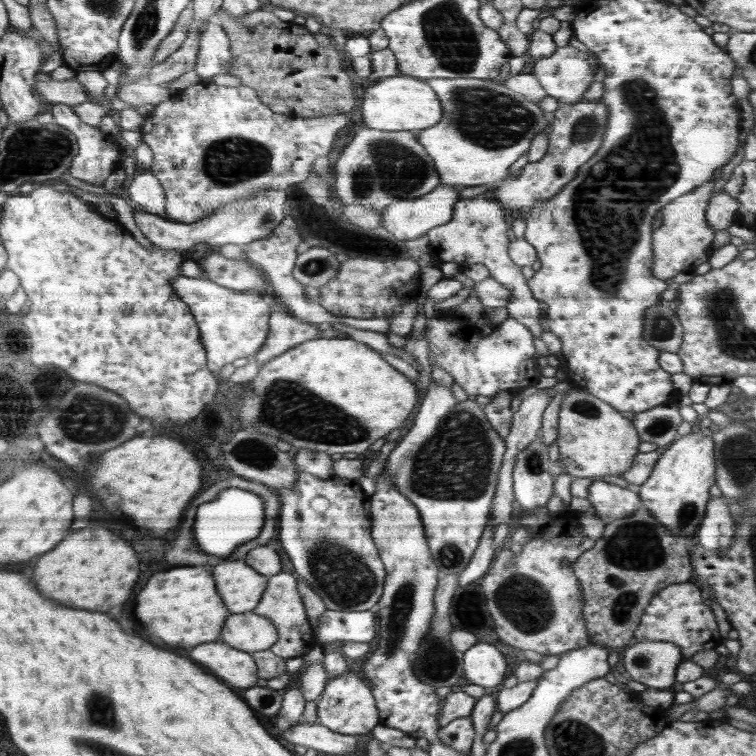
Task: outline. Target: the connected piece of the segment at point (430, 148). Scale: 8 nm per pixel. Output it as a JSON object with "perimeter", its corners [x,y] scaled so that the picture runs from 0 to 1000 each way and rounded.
{"perimeter":[[[565,103],[585,130],[585,161],[552,175],[553,188],[574,212],[582,242],[603,249],[659,243],[672,235],[675,220],[701,200],[709,180],[728,171],[730,152],[712,136],[669,112],[631,103]]]}

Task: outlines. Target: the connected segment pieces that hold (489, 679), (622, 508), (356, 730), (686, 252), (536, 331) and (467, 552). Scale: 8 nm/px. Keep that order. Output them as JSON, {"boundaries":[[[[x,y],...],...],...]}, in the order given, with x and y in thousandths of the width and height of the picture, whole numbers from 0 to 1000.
{"boundaries":[[[[632,849],[612,865],[612,896],[639,910],[653,910],[669,898],[669,872],[646,849]]],[[[788,632],[778,646],[775,657],[798,690],[829,684],[849,672],[847,655],[839,644],[823,644]]],[[[471,885],[434,899],[429,914],[418,926],[421,952],[426,960],[454,972],[485,971],[503,958],[503,946],[492,913]]],[[[952,230],[874,276],[878,291],[876,298],[862,308],[862,337],[865,337],[862,361],[866,368],[881,372],[901,361],[917,361],[922,352],[937,345],[937,328],[944,320],[946,307],[934,295],[933,287],[950,237]]],[[[648,257],[627,259],[622,263],[610,263],[601,275],[601,284],[590,296],[570,302],[563,312],[567,315],[567,337],[582,345],[603,347],[610,358],[622,349],[640,349],[648,358],[648,366],[675,384],[675,398],[668,405],[675,419],[689,426],[702,439],[704,444],[717,447],[714,431],[714,409],[718,405],[701,386],[697,370],[693,368],[689,353],[672,336],[672,302],[669,295],[669,275]]],[[[574,503],[569,505],[573,511],[556,532],[548,562],[517,597],[508,623],[524,639],[526,649],[553,671],[571,741],[579,750],[581,765],[585,765],[593,759],[608,759],[616,751],[640,706],[669,587],[646,560],[632,532],[608,522],[601,511],[590,513],[579,511]]]]}

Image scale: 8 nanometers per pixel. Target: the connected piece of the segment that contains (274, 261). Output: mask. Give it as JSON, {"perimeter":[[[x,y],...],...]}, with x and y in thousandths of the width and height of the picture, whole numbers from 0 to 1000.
{"perimeter":[[[378,283],[377,288],[370,292],[370,296],[360,306],[357,312],[352,312],[352,315],[331,320],[320,325],[323,329],[321,333],[324,333],[327,343],[336,351],[340,351],[341,354],[351,361],[365,396],[368,396],[370,401],[376,401],[376,403],[384,409],[384,414],[386,414],[389,419],[419,431],[451,426],[472,435],[512,442],[516,431],[516,425],[512,421],[500,421],[499,418],[492,421],[444,418],[431,411],[431,409],[429,409],[422,399],[410,399],[410,397],[405,396],[405,384],[402,382],[403,378],[401,378],[397,373],[393,373],[386,364],[388,356],[390,354],[390,344],[396,337],[392,328],[394,328],[394,323],[399,320],[397,307],[394,307],[394,303],[392,302],[394,302],[394,299],[392,299],[389,288]]]}

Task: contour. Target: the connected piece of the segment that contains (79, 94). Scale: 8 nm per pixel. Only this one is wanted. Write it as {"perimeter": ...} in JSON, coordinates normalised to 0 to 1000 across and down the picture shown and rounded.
{"perimeter":[[[101,101],[90,106],[48,107],[42,118],[45,118],[45,124],[58,127],[58,132],[69,138],[99,140],[116,132],[112,114],[108,114]]]}

